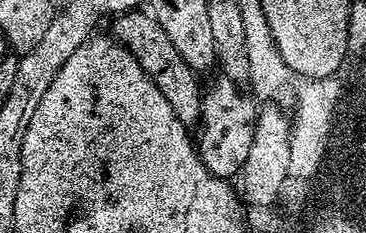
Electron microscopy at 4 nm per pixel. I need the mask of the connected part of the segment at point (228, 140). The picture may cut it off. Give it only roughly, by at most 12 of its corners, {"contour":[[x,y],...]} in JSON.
{"contour":[[217,77],[201,101],[195,146],[217,179],[247,161],[259,112]]}

